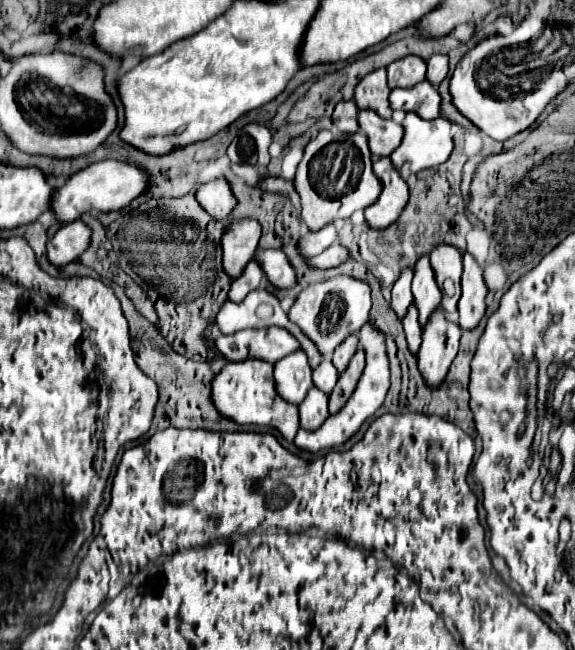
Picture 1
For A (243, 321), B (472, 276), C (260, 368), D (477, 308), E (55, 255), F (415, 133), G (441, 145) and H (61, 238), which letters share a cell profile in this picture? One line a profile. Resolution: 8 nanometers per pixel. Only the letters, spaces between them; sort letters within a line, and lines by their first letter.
A
B D
C
E H
F G

